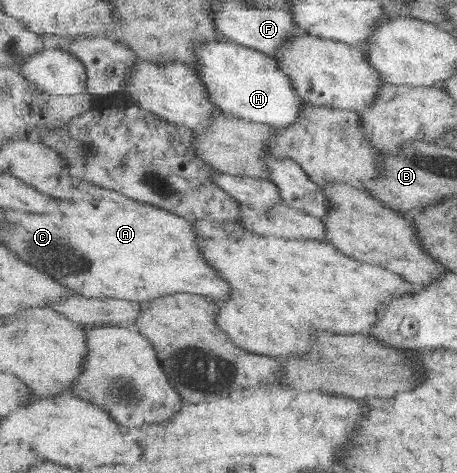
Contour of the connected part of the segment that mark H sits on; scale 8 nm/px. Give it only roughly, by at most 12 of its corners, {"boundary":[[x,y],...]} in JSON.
{"boundary":[[202,42],[195,70],[221,112],[275,129],[307,102],[275,57]]}

